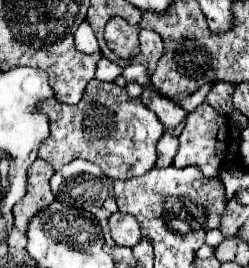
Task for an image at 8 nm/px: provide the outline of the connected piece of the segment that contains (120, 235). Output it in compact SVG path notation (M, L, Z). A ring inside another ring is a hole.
M116 211L108 217L108 225L110 225L110 233L112 233L112 239L116 241L116 245L134 247L136 243L142 241L138 221L132 215Z

